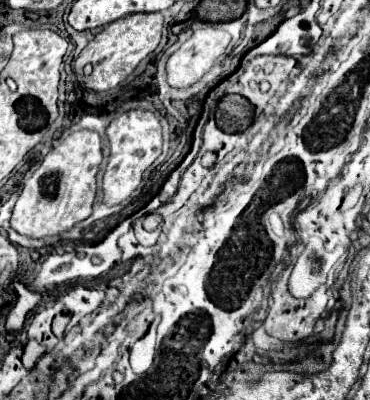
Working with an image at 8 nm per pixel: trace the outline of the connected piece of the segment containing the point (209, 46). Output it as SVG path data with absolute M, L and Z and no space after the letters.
M218 25L196 29L194 35L168 57L168 83L172 87L190 87L196 83L226 51L230 39L230 33L222 31Z

